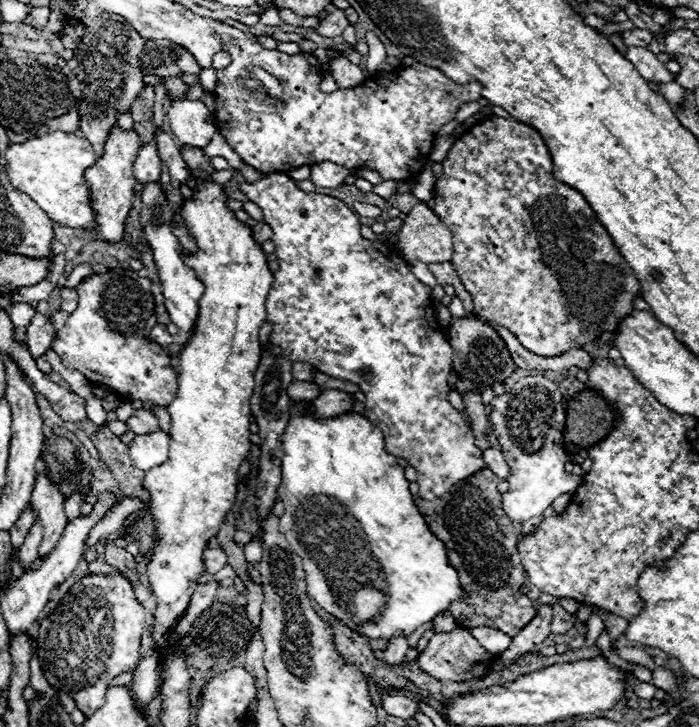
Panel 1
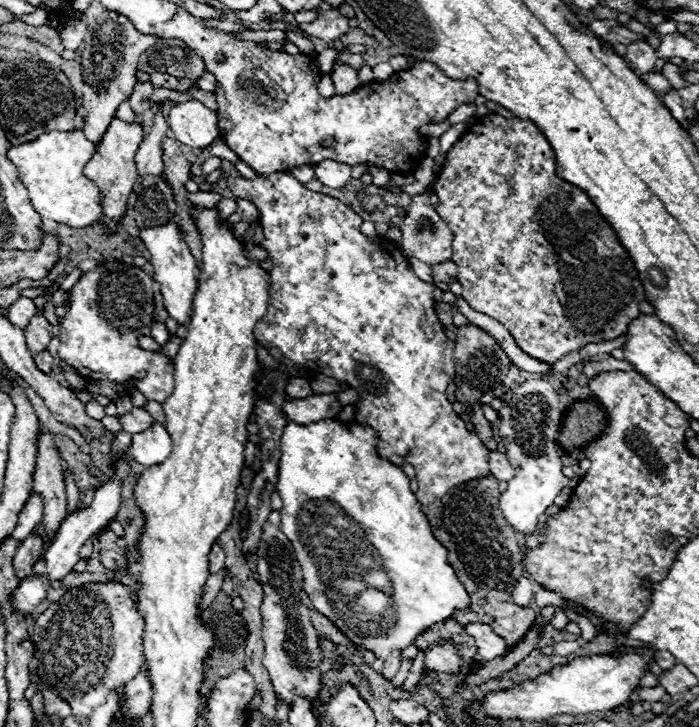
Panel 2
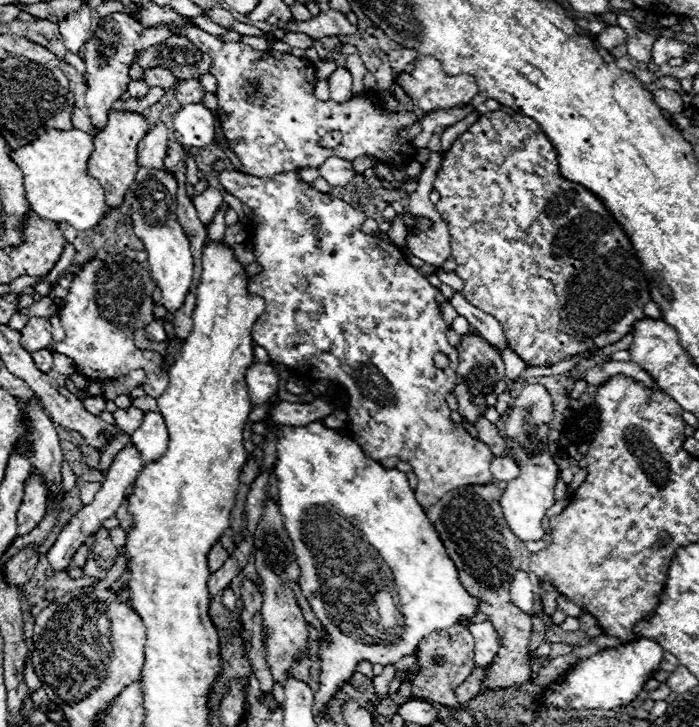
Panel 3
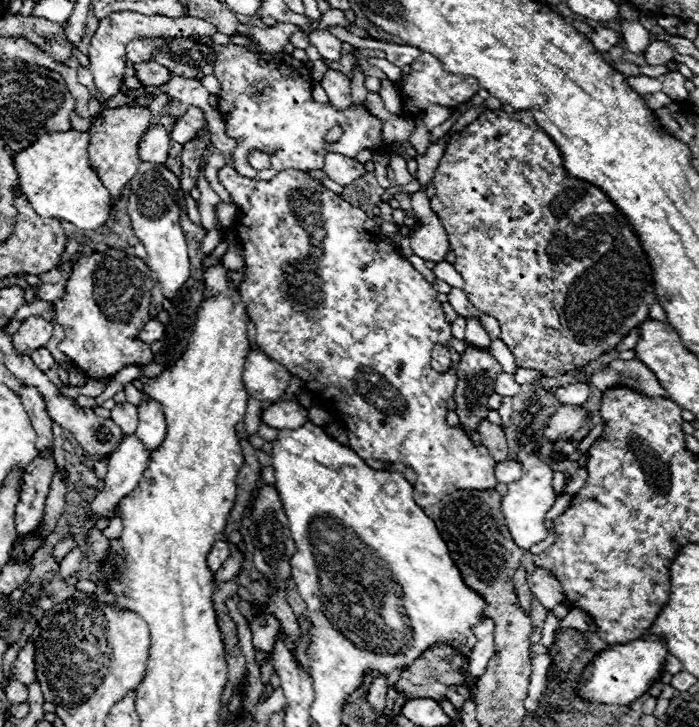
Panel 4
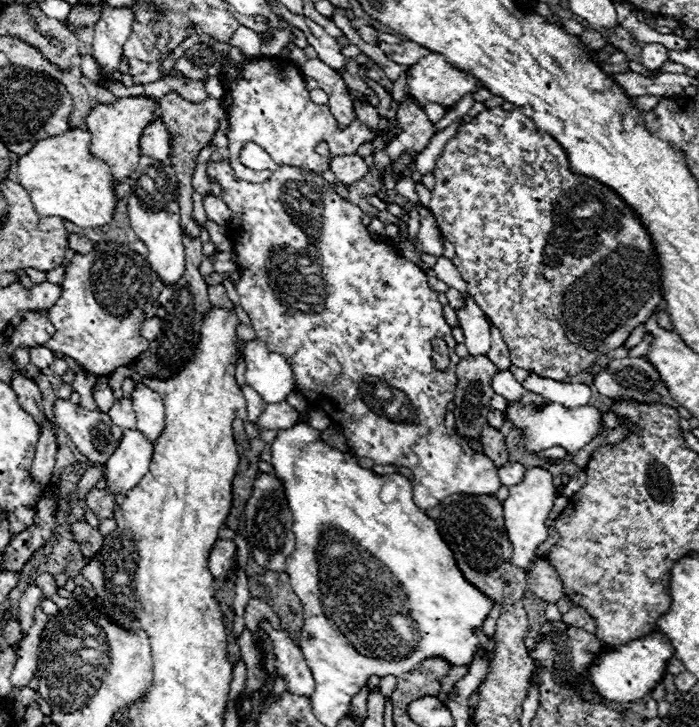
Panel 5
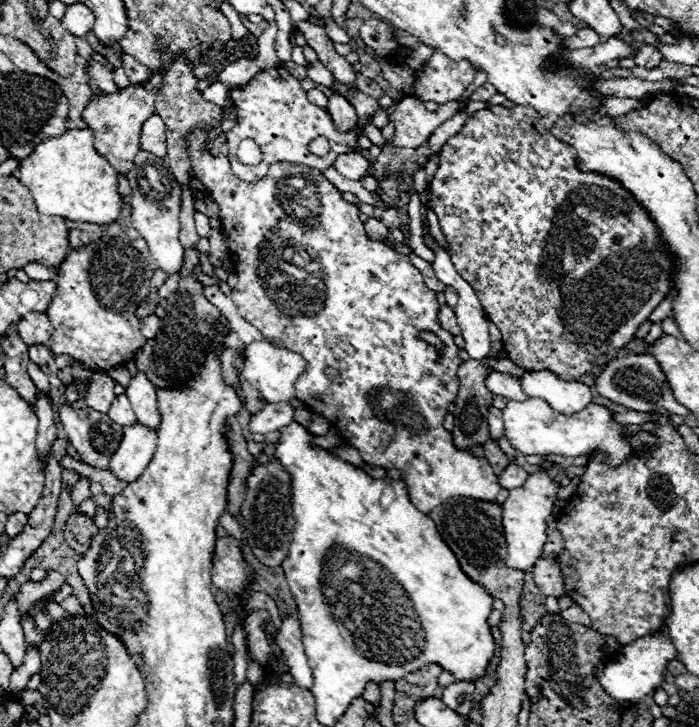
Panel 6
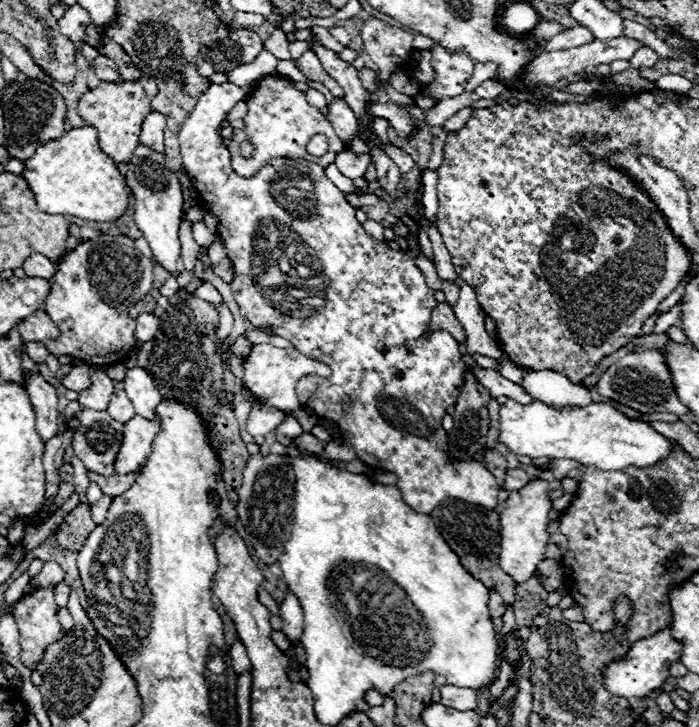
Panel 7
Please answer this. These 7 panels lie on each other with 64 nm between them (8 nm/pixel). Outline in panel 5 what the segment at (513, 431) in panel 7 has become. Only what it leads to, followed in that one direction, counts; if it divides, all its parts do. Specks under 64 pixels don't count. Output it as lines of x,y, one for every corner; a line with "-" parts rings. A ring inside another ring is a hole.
510,402
506,418
516,430
522,432
524,446
530,452
542,452
552,446
562,446
568,454
576,454
598,434
602,434
602,412
594,406
580,406
568,410
556,404
544,404
542,408
534,408
534,406
518,406
516,402

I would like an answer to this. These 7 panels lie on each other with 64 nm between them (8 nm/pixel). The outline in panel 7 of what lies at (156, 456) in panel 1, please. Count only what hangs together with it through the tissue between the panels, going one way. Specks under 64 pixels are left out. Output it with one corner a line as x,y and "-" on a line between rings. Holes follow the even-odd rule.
138,366
126,370
124,392
132,400
136,414
140,414
148,420
154,418
154,408
160,404
162,398
158,394
158,390
154,388
154,382
146,370
142,370

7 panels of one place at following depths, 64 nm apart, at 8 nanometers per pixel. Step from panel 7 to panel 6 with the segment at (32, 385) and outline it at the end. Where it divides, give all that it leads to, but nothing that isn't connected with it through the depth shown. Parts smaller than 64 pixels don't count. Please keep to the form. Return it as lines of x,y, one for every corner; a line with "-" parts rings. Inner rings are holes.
36,390
36,404
34,404
34,412
38,416
38,438
36,438
36,446
38,446
38,454
42,464
46,464
46,454
52,446
52,442
56,440
56,408
50,396
42,394
40,390

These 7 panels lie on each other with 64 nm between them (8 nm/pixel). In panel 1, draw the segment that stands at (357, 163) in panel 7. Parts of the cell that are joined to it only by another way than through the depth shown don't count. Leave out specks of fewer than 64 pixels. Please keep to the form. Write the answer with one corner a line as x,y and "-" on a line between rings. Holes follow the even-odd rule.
318,162
310,168
310,172
312,172
310,180
322,188
338,188
344,184
344,180
350,174
348,168
338,166
334,162

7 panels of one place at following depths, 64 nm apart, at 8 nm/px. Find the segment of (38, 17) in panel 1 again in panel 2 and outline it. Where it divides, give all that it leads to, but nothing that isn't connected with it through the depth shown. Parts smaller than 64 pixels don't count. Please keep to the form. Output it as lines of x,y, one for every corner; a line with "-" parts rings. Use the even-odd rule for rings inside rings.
39,7
32,14
24,15
19,19
29,25
40,26
48,23
48,16
49,12
44,7

